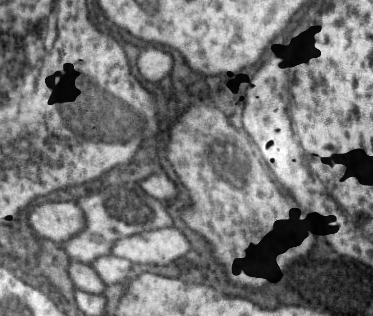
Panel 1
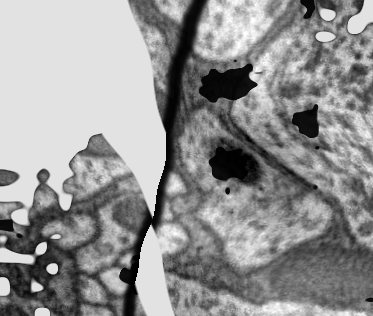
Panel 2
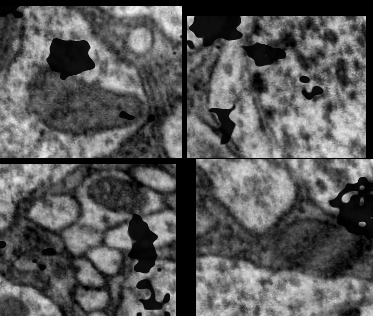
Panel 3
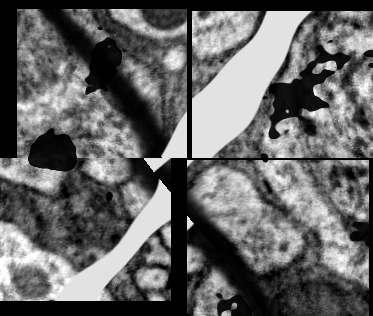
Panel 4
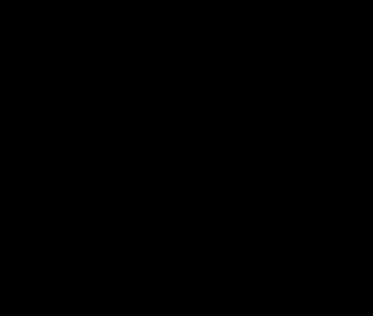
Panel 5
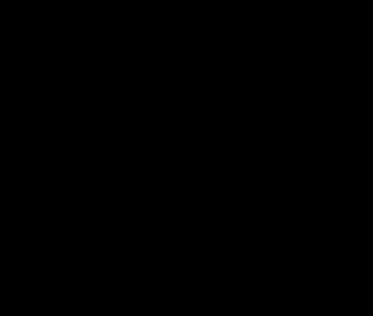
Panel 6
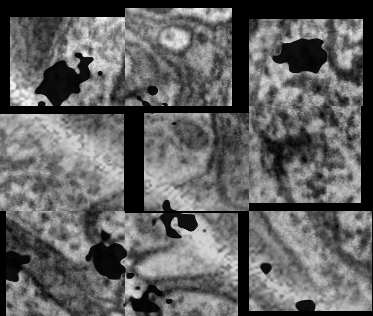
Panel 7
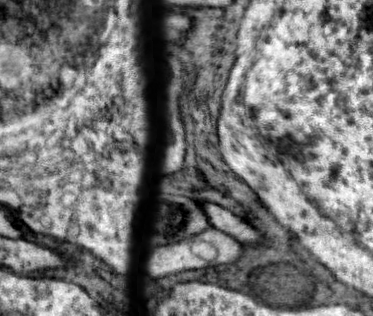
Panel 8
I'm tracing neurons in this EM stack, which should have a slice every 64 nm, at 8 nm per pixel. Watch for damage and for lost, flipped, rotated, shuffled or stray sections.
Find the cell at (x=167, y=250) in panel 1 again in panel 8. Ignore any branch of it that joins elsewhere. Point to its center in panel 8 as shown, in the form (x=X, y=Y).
(x=207, y=249)

